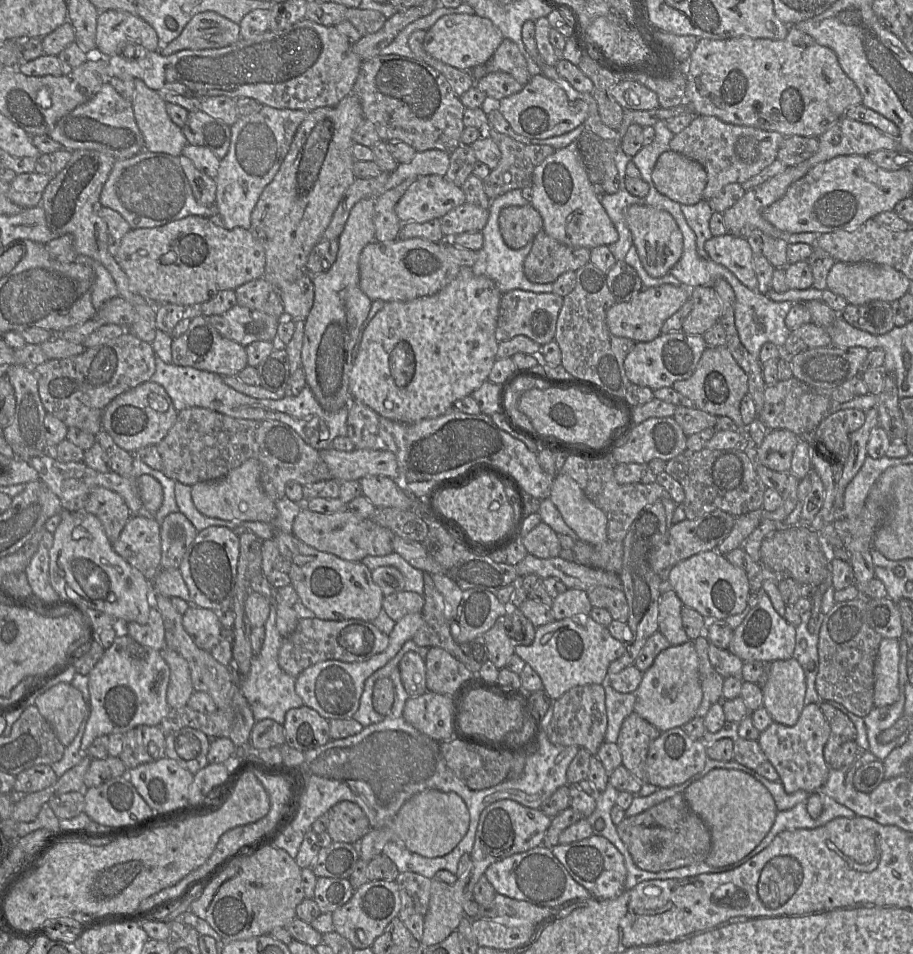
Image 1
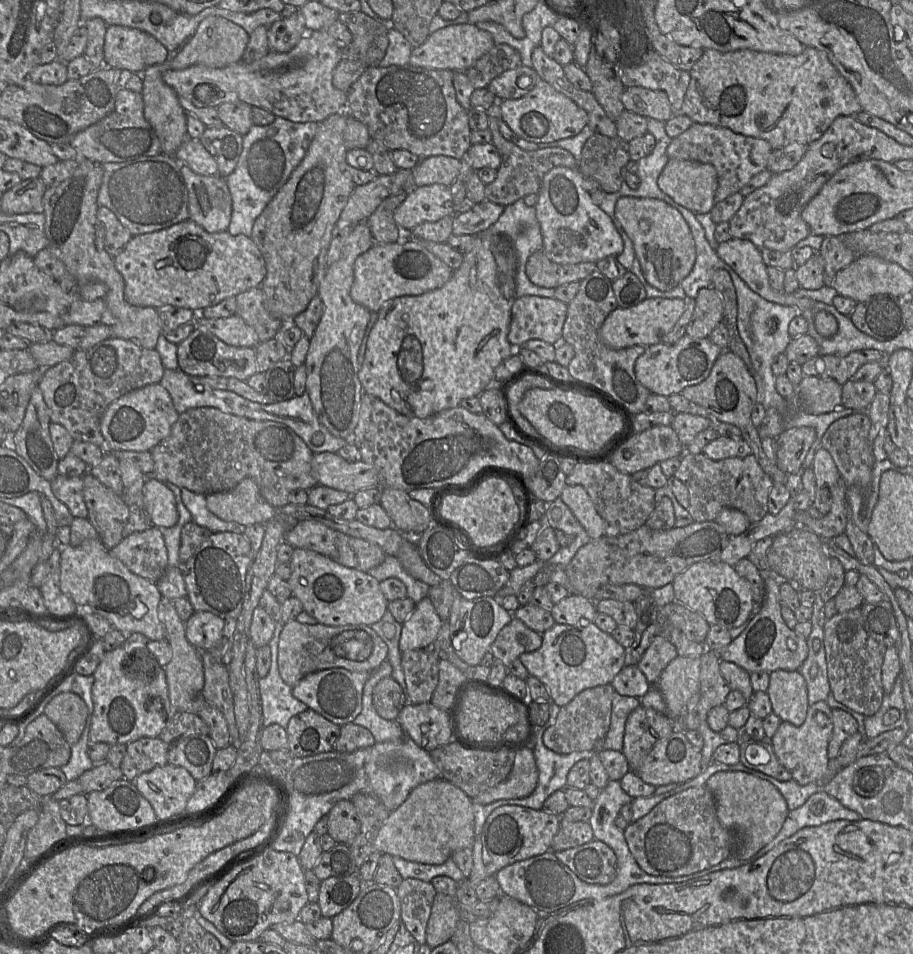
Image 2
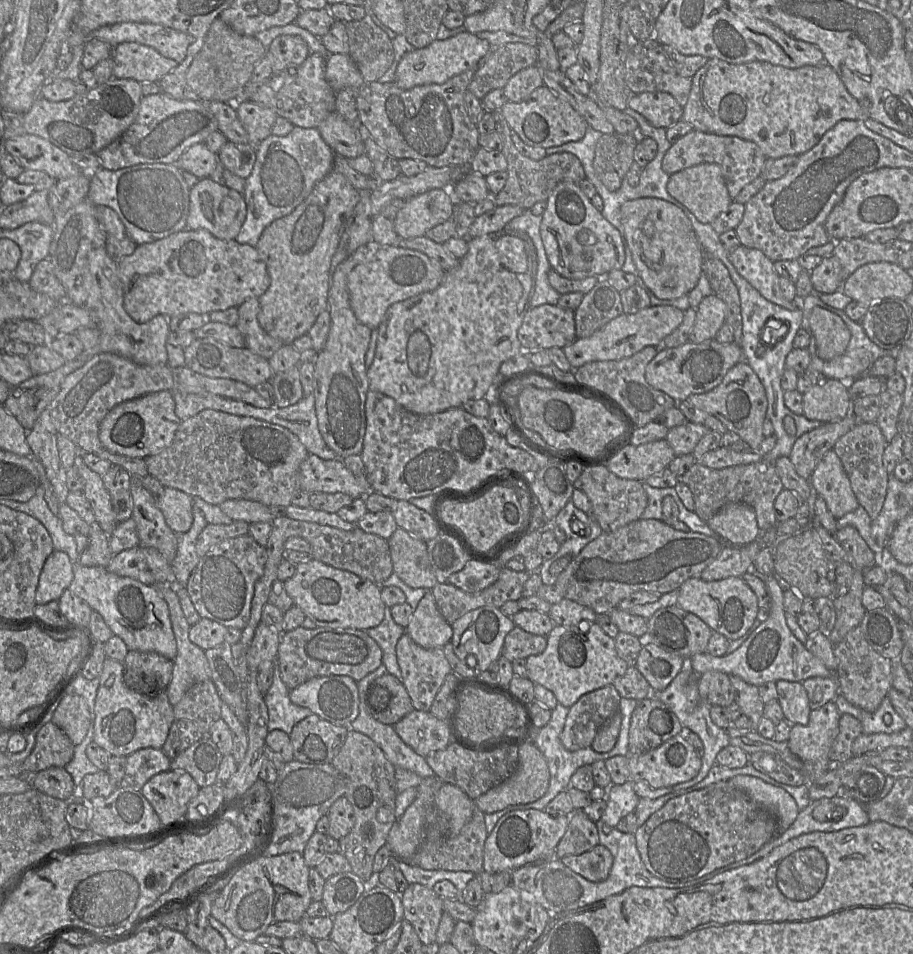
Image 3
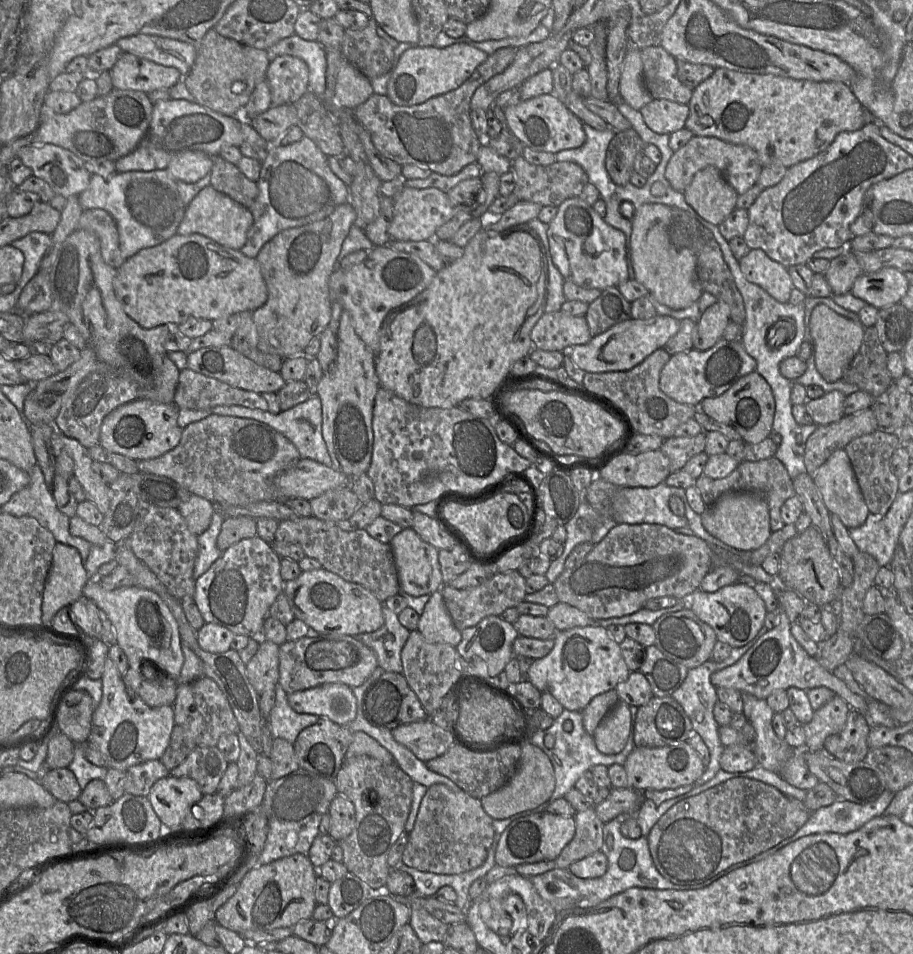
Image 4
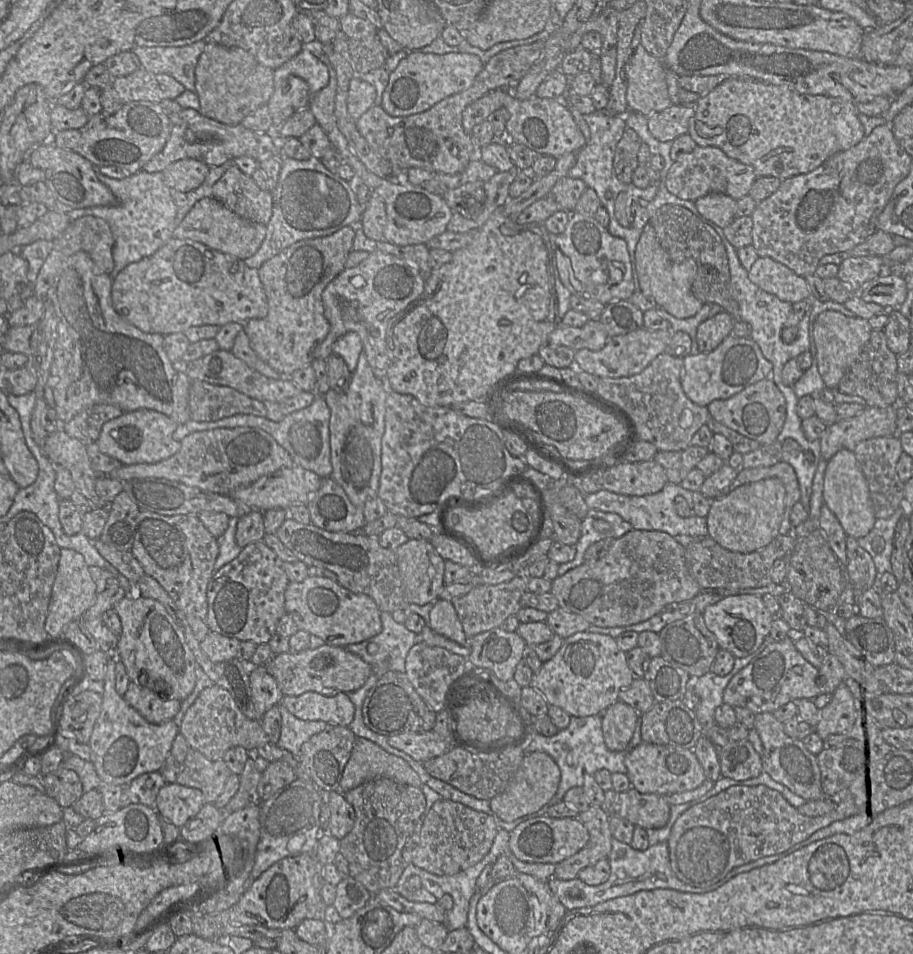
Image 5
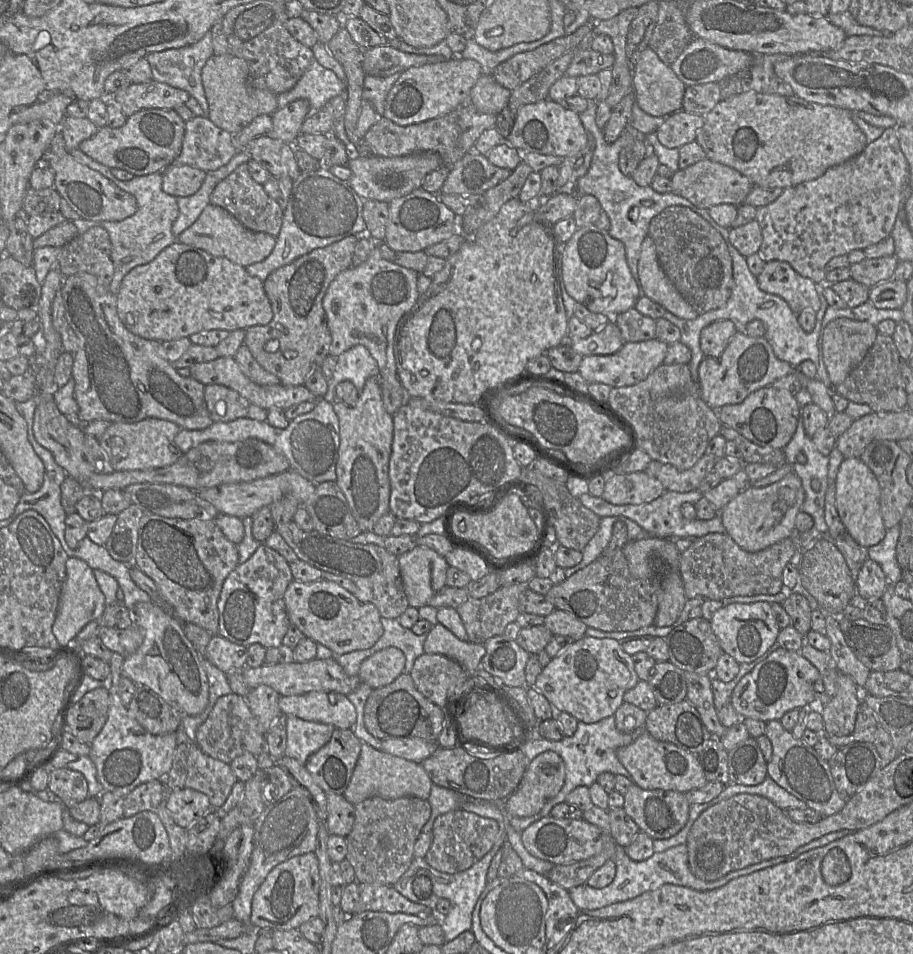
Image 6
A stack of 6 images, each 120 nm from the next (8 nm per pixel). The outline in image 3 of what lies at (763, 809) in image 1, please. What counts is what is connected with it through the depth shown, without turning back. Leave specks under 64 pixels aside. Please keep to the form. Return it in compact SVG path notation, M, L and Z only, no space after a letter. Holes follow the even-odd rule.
M737 775L728 781L757 804L776 815L777 835L783 833L796 820L800 810L795 799L784 789L749 775Z

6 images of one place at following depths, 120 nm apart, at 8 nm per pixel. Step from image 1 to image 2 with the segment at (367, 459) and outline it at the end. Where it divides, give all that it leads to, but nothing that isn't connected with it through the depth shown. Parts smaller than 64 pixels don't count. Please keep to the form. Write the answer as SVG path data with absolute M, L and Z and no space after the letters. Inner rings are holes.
M337 452L313 453L312 467L319 485L347 492L350 497L360 490L380 486L380 474L378 469L362 460L348 462Z

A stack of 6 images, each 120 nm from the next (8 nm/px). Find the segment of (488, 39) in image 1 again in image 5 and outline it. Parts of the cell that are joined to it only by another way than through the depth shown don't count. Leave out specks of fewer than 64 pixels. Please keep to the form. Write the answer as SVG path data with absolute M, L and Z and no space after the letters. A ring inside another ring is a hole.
M419 50L412 51L391 73L381 106L394 117L422 113L441 100L468 89L483 66L483 62L475 54L463 52L433 54Z

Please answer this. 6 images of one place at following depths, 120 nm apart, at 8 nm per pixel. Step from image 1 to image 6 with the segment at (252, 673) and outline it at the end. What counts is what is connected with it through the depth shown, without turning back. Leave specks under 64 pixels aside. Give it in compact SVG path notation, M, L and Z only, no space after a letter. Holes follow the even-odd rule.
M286 715L285 755L305 765L308 757L323 747L331 738L335 727L330 724Z

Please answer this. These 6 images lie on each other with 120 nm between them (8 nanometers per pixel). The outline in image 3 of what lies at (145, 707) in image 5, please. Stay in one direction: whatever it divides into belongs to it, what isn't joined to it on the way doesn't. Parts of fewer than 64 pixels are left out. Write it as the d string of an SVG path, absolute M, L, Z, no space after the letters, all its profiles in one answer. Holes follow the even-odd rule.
M129 650L123 664L125 685L146 696L166 690L171 680L173 661L156 652Z

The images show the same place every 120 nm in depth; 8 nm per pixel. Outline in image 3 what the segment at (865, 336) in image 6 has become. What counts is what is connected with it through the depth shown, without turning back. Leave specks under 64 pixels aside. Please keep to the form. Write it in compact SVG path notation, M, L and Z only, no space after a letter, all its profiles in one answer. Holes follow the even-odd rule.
M815 307L810 314L809 324L816 340L819 358L828 361L846 350L851 333L840 316L826 309Z

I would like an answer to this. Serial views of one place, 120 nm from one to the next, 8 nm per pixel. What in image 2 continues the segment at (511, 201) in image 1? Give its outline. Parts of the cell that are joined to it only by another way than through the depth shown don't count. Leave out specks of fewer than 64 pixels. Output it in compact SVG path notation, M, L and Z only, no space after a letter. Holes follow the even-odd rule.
M520 199L513 204L504 208L502 215L499 219L491 225L487 230L480 234L498 234L506 235L508 239L513 242L513 247L516 252L516 278L515 278L515 297L519 298L525 295L540 296L547 298L554 298L555 289L542 288L534 285L527 277L525 266L528 258L536 251L543 250L543 237L536 216L536 209L526 205L523 199Z

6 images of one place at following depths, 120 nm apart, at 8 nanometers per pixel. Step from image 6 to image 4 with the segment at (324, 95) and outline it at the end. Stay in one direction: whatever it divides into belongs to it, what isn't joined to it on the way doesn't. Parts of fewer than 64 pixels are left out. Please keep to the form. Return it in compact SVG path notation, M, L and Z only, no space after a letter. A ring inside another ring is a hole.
M297 34L281 39L267 51L268 60L272 61L281 55L291 55L302 59L309 69L308 91L320 98L326 89L326 50L317 41L308 41Z

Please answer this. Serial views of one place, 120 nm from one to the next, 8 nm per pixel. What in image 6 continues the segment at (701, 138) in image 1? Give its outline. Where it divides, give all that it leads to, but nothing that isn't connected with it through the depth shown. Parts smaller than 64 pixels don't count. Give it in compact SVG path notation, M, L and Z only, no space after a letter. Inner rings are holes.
M705 158L684 169L678 169L671 177L673 193L688 199L699 208L709 209L713 205L729 203L742 204L754 187L748 177L736 169Z

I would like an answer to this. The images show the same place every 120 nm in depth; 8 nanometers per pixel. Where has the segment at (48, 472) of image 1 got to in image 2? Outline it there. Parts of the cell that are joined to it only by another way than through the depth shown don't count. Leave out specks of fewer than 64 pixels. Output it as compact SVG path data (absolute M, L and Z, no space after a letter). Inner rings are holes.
M58 474L51 481L54 495L64 503L73 517L88 517L88 510L83 498L83 477L66 477Z

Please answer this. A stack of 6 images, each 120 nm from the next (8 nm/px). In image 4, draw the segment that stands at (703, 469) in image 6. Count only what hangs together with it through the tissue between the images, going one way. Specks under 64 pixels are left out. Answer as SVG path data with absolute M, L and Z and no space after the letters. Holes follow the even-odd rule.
M706 432L693 437L672 436L664 440L660 450L670 461L670 472L680 471L693 456L704 452Z

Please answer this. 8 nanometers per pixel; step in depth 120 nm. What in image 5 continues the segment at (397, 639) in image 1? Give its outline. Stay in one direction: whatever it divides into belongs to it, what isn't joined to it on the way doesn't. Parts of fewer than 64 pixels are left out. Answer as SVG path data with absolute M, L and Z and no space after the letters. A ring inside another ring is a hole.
M441 598L435 600L428 625L436 633L460 645L469 645L469 639L463 631L463 626L451 601ZM305 692L299 696L283 696L281 703L301 720L324 721L329 725L349 727L355 714L355 706L344 692Z

